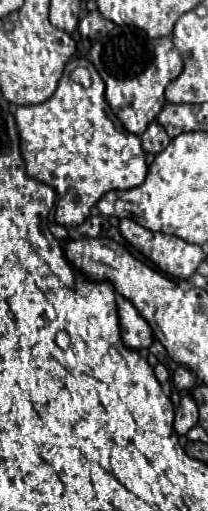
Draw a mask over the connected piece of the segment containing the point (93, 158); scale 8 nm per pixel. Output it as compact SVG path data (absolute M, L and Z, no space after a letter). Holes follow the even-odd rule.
M72 59L66 65L56 93L46 103L18 107L16 125L20 131L20 151L26 161L26 173L56 191L58 225L82 225L82 221L90 217L92 207L108 191L138 187L148 175L140 137L128 133L118 117L114 117L104 97L104 81L88 59ZM78 65L90 69L90 87L82 87L70 79L70 73Z

